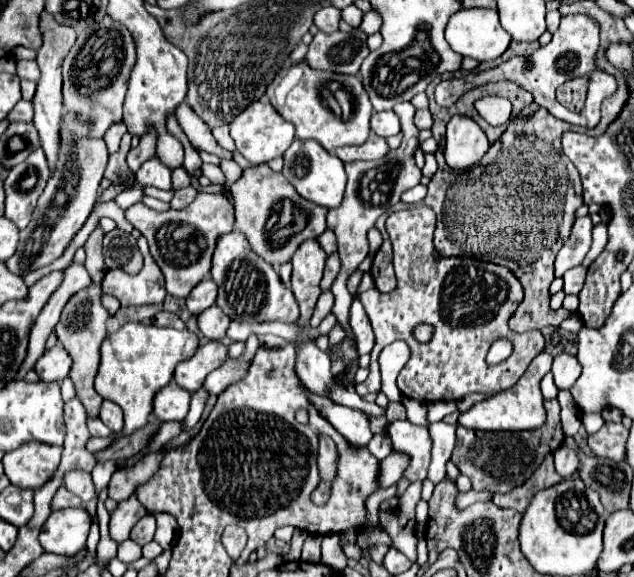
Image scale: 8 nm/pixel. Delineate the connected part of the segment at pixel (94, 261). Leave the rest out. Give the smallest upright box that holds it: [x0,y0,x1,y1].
[24,183,134,417]

